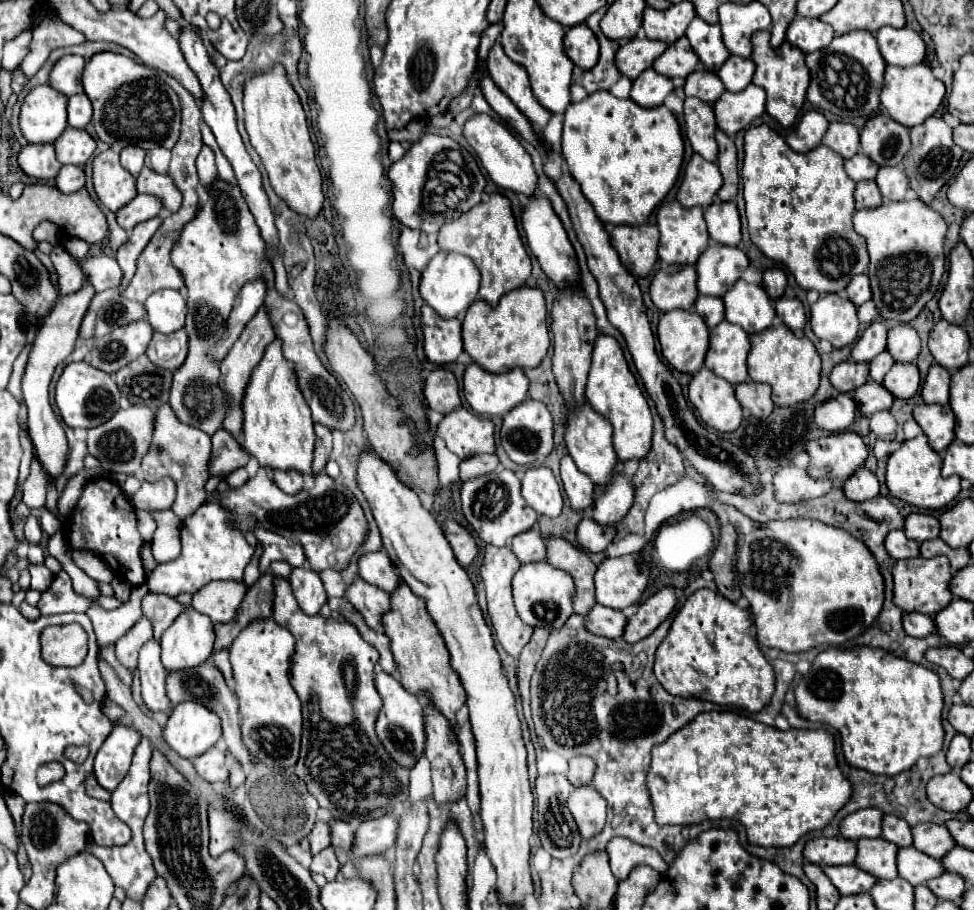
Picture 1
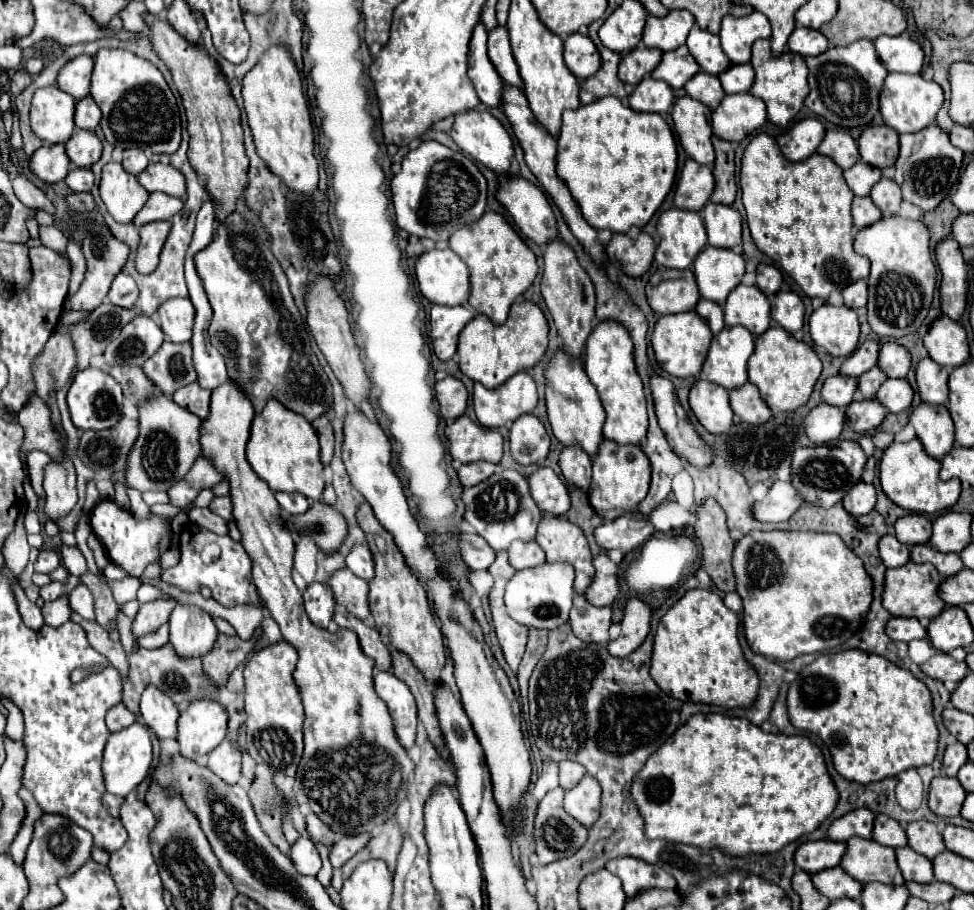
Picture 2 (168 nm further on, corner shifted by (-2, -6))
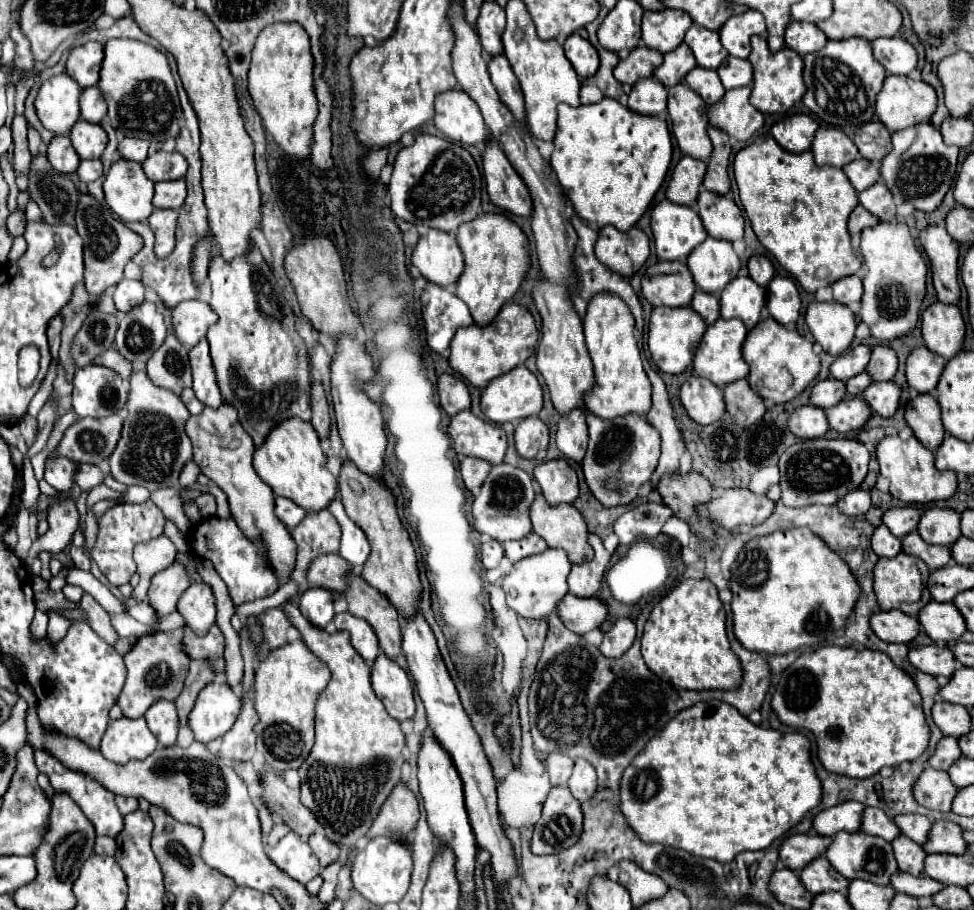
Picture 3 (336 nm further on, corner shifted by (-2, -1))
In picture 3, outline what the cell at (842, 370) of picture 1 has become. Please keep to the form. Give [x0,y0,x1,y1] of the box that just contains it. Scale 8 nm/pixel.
[810,378,846,408]

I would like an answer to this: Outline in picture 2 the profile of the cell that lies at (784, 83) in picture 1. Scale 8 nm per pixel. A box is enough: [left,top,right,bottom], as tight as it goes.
[750,39,808,127]

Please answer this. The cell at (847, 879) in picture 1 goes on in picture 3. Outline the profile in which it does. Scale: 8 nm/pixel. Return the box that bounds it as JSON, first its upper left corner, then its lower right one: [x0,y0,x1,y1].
[800,856,850,894]

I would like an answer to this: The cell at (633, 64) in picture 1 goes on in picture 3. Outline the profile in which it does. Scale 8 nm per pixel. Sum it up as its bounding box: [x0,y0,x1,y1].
[614,46,662,84]

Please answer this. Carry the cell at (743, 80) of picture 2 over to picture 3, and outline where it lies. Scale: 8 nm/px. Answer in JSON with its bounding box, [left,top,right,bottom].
[716,56,752,90]

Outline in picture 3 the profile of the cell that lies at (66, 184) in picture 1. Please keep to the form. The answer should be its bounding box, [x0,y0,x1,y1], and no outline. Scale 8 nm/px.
[76,160,102,182]

